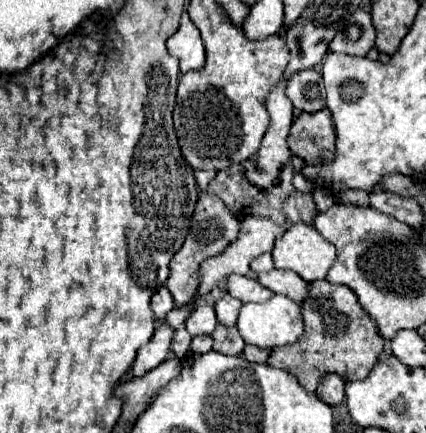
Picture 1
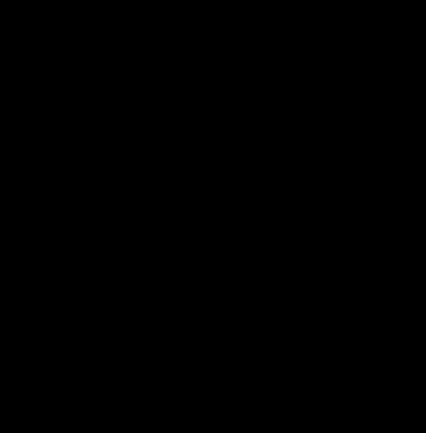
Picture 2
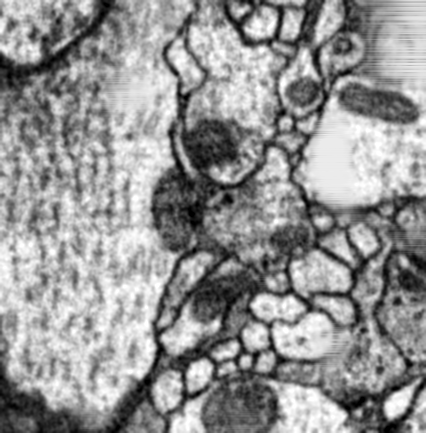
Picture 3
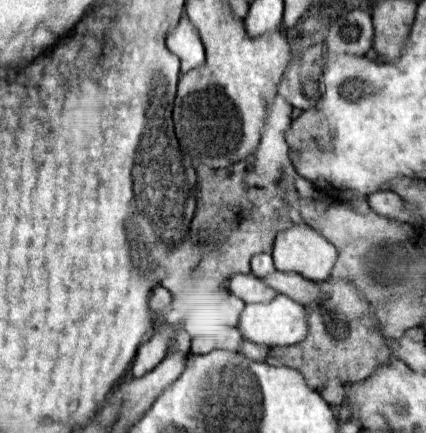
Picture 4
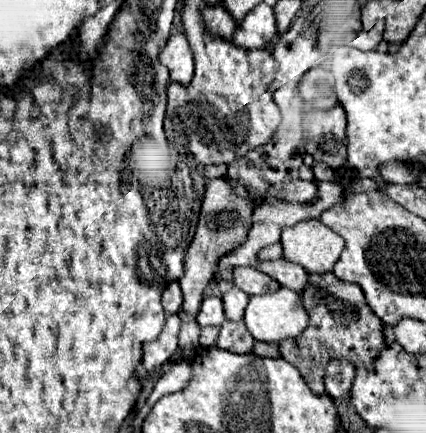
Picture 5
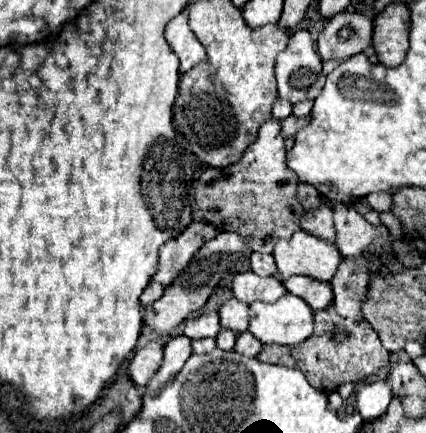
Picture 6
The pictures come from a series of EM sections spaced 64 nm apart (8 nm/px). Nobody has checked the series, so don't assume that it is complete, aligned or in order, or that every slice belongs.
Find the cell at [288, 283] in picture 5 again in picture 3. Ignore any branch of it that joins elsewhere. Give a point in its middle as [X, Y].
[342, 310]

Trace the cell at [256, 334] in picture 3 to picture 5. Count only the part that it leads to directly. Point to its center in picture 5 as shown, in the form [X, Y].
[235, 302]

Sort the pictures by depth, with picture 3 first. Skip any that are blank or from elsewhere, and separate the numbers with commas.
3, 6, 4, 1, 5

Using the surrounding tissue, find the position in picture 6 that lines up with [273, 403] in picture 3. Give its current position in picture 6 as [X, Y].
[250, 384]

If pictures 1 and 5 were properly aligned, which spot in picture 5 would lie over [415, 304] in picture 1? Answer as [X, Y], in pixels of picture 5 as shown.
[424, 296]

